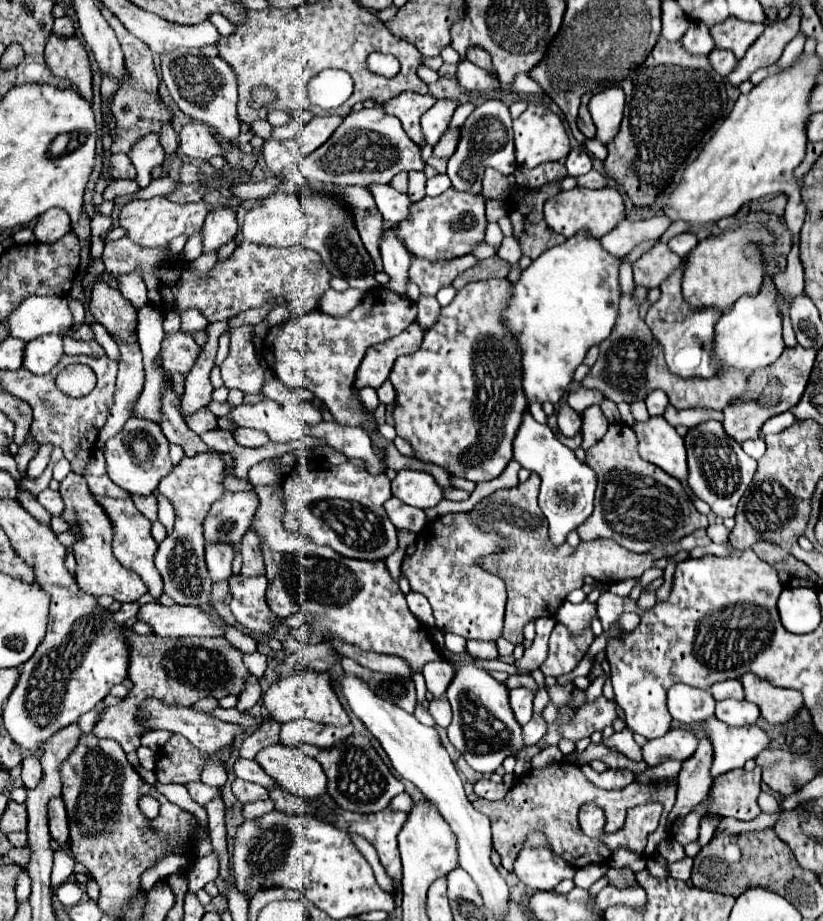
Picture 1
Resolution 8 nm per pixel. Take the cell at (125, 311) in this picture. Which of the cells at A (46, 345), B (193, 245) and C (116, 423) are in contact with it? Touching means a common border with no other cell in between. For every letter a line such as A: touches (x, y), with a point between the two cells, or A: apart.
A: apart
B: apart
C: touches (123, 339)

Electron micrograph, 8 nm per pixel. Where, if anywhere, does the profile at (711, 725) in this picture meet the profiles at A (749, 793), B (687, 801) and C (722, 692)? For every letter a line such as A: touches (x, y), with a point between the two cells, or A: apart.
A: touches (728, 771)
B: touches (712, 756)
C: apart

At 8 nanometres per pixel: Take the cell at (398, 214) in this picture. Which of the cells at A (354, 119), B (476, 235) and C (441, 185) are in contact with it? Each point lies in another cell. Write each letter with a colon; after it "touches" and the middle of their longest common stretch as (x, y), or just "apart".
A: touches (378, 183)
B: touches (407, 219)
C: apart

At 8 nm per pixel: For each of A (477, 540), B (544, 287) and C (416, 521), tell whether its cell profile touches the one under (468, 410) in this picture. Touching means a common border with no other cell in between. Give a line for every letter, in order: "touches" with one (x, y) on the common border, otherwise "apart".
A: apart
B: touches (516, 343)
C: apart

